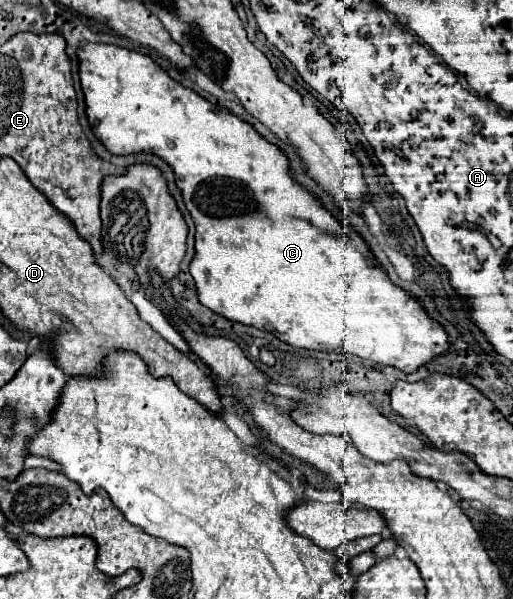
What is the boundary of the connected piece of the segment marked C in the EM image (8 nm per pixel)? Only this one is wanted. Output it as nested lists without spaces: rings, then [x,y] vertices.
[[[85,45],[79,49],[79,61],[81,61],[81,67],[79,67],[81,85],[83,85],[83,93],[85,93],[85,103],[87,103],[87,117],[89,117],[89,123],[93,127],[95,135],[99,137],[99,141],[111,153],[117,153],[117,155],[153,151],[155,155],[163,157],[173,167],[175,177],[177,177],[177,187],[183,191],[185,205],[187,205],[187,209],[195,221],[195,229],[197,229],[197,233],[195,233],[195,251],[197,253],[191,261],[189,271],[197,283],[199,301],[205,307],[209,307],[211,311],[215,311],[231,321],[239,321],[245,325],[253,325],[257,329],[271,331],[281,341],[285,341],[293,347],[315,349],[315,351],[345,351],[345,353],[353,353],[357,357],[369,359],[373,363],[397,367],[403,373],[415,373],[419,367],[437,359],[439,355],[443,355],[449,349],[447,331],[435,319],[431,319],[429,313],[425,313],[425,307],[417,301],[417,297],[413,297],[409,291],[401,289],[399,285],[395,285],[389,279],[385,269],[373,257],[367,241],[355,229],[347,231],[347,227],[343,227],[341,221],[331,211],[327,211],[325,205],[311,191],[307,191],[303,185],[299,185],[293,179],[291,163],[289,163],[287,155],[279,147],[269,143],[265,137],[261,137],[247,121],[239,119],[225,107],[217,107],[213,103],[209,103],[193,89],[187,89],[181,83],[173,81],[167,71],[163,71],[151,57],[147,57],[143,53],[121,49],[115,45],[93,45],[93,47]]]

